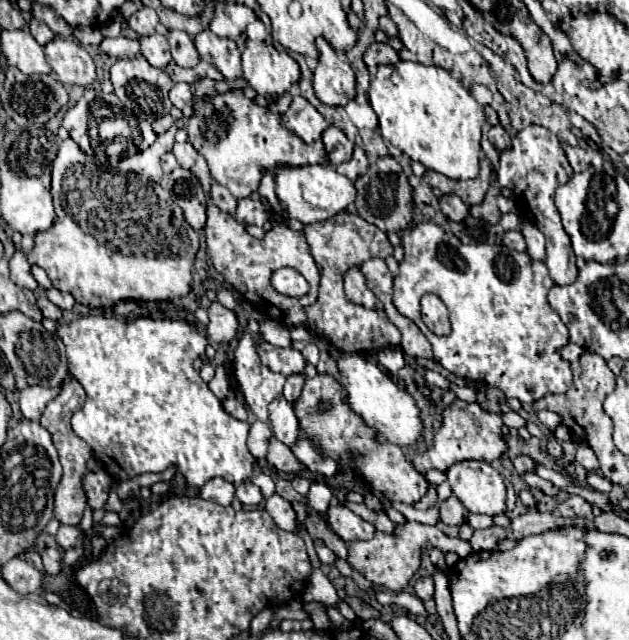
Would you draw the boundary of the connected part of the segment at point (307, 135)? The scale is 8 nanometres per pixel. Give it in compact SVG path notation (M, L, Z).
M294 95L292 105L284 113L284 125L294 131L304 143L316 141L330 123L324 119L322 113L314 105L310 105L302 95Z

